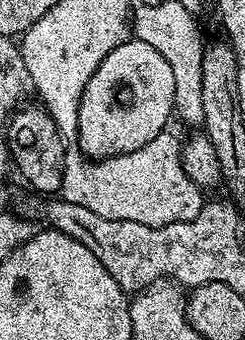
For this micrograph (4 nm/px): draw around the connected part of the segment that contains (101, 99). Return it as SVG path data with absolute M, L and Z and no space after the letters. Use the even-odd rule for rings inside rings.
M130 40L119 44L95 68L83 96L77 113L76 143L82 153L91 160L100 160L114 154L130 154L143 144L155 140L166 129L165 126L175 114L176 86L179 79L171 72L171 64L150 44Z

